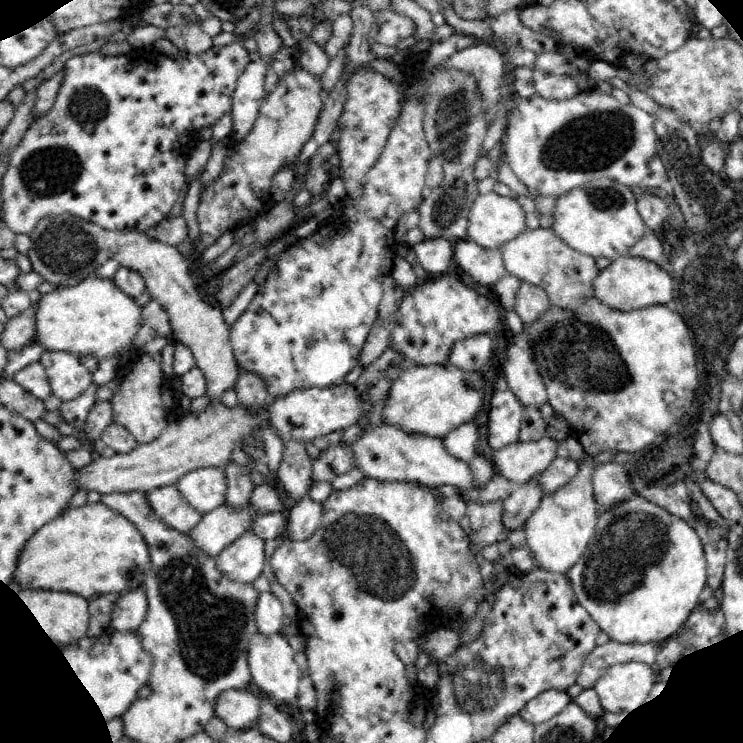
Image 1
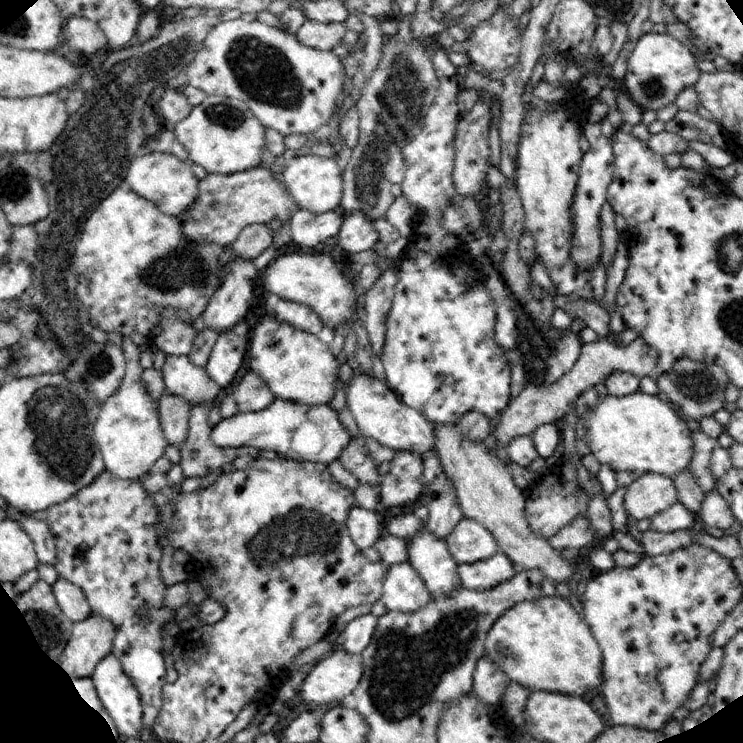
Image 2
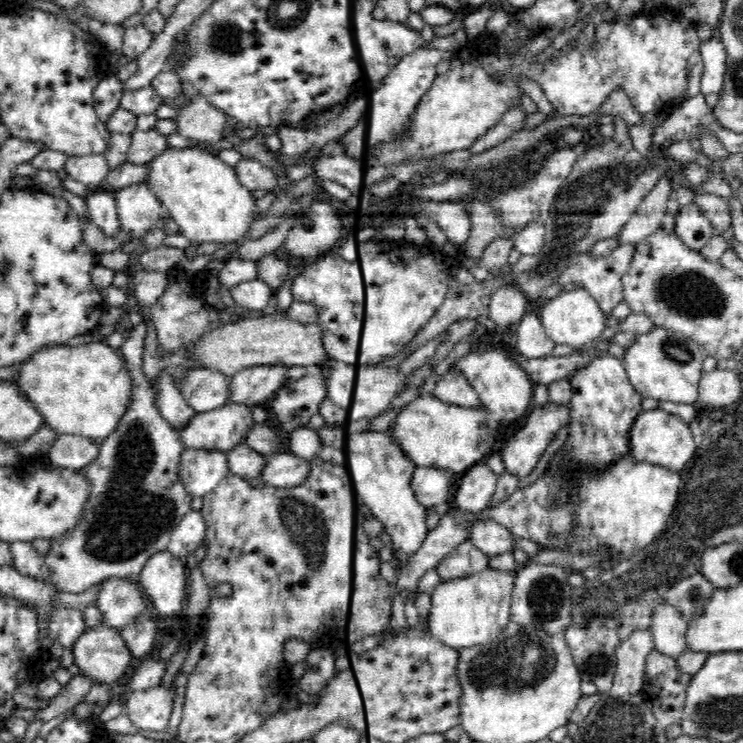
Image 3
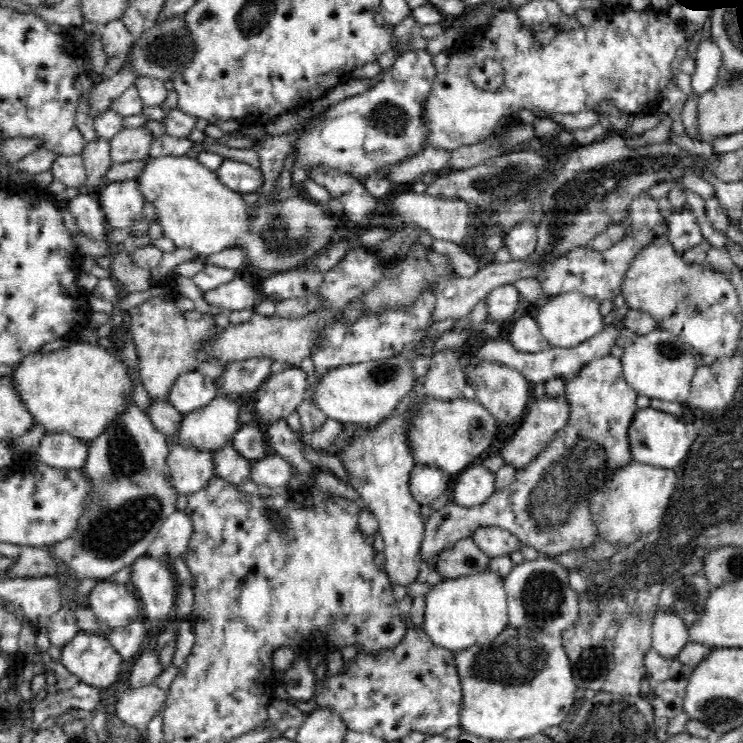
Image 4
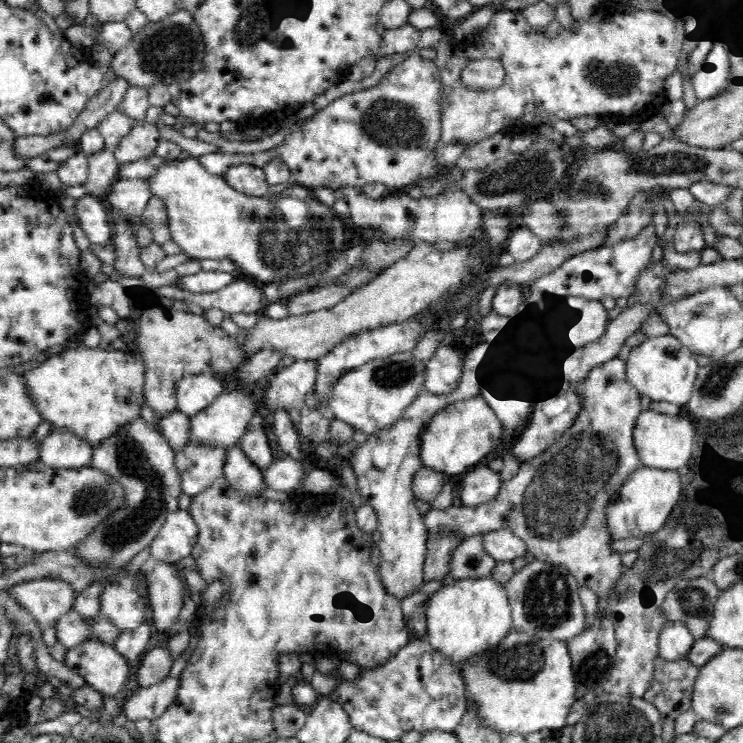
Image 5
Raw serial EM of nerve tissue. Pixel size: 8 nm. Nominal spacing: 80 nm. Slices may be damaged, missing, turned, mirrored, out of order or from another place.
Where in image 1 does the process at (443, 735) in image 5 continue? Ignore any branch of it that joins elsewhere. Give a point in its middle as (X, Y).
(624, 688)

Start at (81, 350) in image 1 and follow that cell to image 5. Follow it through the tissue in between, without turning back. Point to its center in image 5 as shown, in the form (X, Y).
(281, 240)

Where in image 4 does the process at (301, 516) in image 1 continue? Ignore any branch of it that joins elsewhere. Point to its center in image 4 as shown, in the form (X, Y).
(273, 471)

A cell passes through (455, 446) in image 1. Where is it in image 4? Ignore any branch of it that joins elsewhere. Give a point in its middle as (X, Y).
(427, 484)

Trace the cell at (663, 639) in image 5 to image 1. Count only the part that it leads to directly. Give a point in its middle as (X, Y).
(728, 431)

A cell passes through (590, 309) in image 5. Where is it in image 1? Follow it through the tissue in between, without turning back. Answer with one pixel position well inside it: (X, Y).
(496, 220)

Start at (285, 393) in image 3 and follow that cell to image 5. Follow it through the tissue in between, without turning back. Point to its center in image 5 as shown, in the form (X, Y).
(287, 389)

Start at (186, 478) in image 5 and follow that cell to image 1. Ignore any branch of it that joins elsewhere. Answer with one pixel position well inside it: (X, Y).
(243, 560)

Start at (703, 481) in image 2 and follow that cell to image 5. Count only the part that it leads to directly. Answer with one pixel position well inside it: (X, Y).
(140, 142)

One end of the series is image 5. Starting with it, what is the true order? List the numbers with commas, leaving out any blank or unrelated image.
5, 4, 3, 2, 1

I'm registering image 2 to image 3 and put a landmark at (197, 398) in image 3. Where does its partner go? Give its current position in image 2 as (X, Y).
(461, 547)

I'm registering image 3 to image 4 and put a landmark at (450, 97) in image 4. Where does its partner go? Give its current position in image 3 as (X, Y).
(456, 100)

